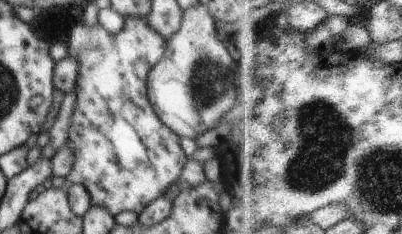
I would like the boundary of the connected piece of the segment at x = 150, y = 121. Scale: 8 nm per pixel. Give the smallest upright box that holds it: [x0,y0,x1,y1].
[66,16,188,217]

